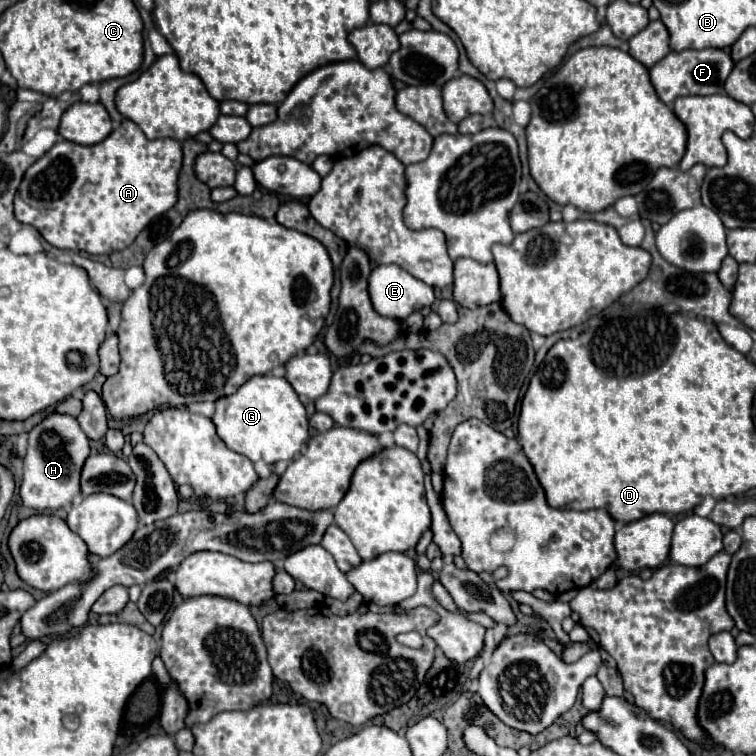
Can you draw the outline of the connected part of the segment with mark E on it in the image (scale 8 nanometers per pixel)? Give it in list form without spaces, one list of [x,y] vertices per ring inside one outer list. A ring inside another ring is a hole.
[[[377,265],[369,277],[369,295],[371,295],[373,307],[379,315],[395,317],[395,319],[405,319],[413,311],[419,311],[419,309],[431,305],[435,299],[433,287],[429,287],[421,279],[413,277],[409,271],[405,271],[399,265]]]

